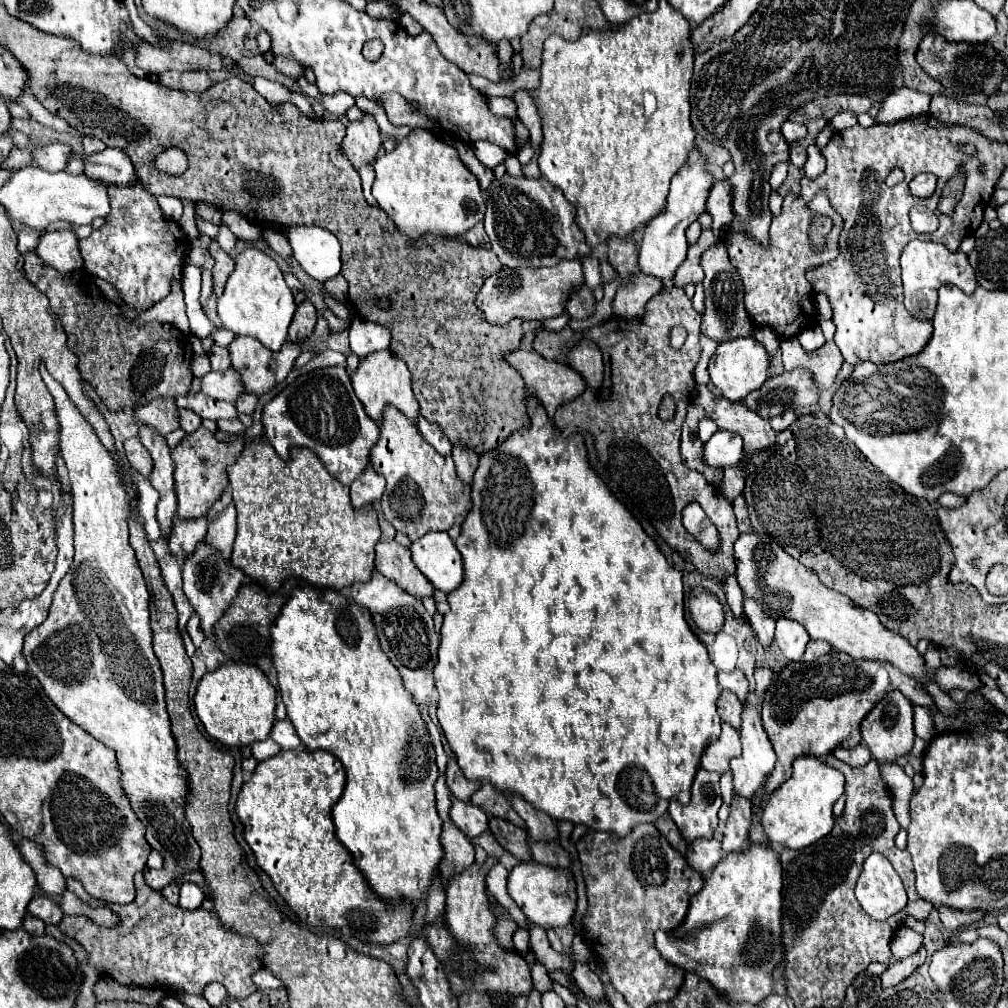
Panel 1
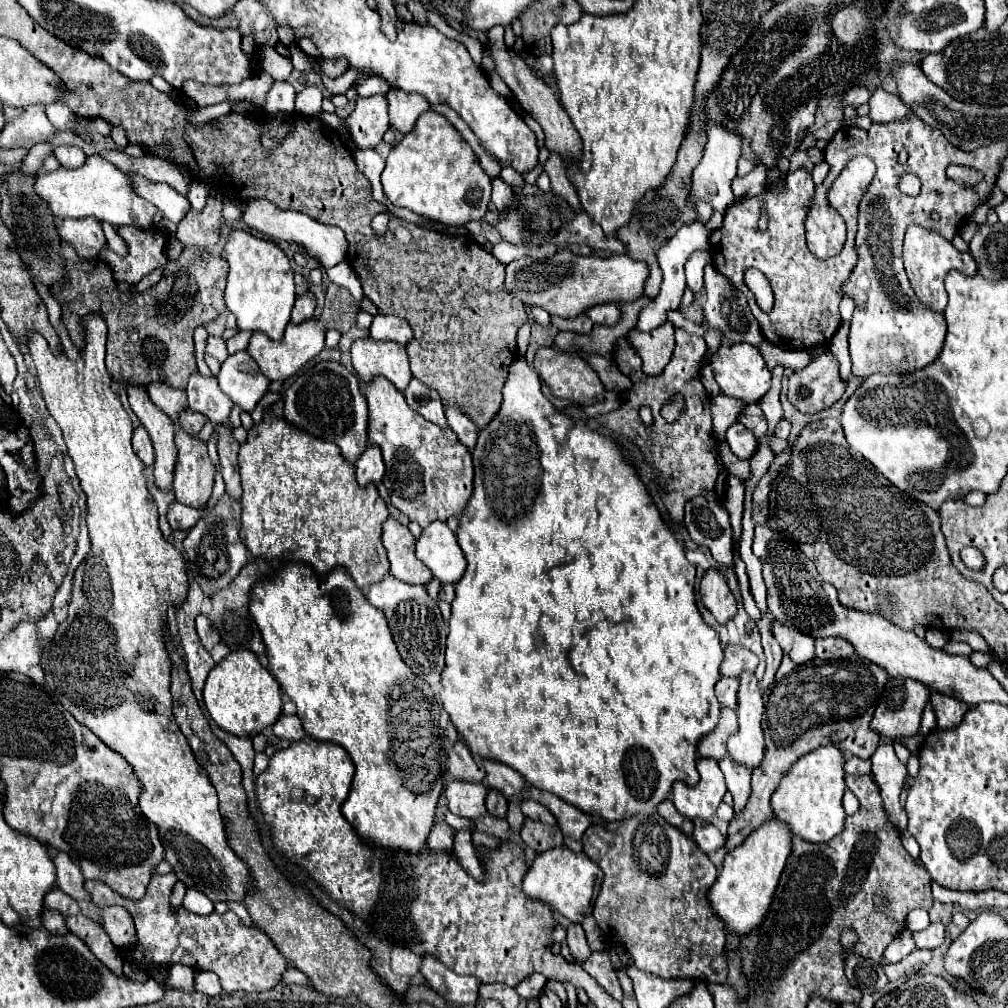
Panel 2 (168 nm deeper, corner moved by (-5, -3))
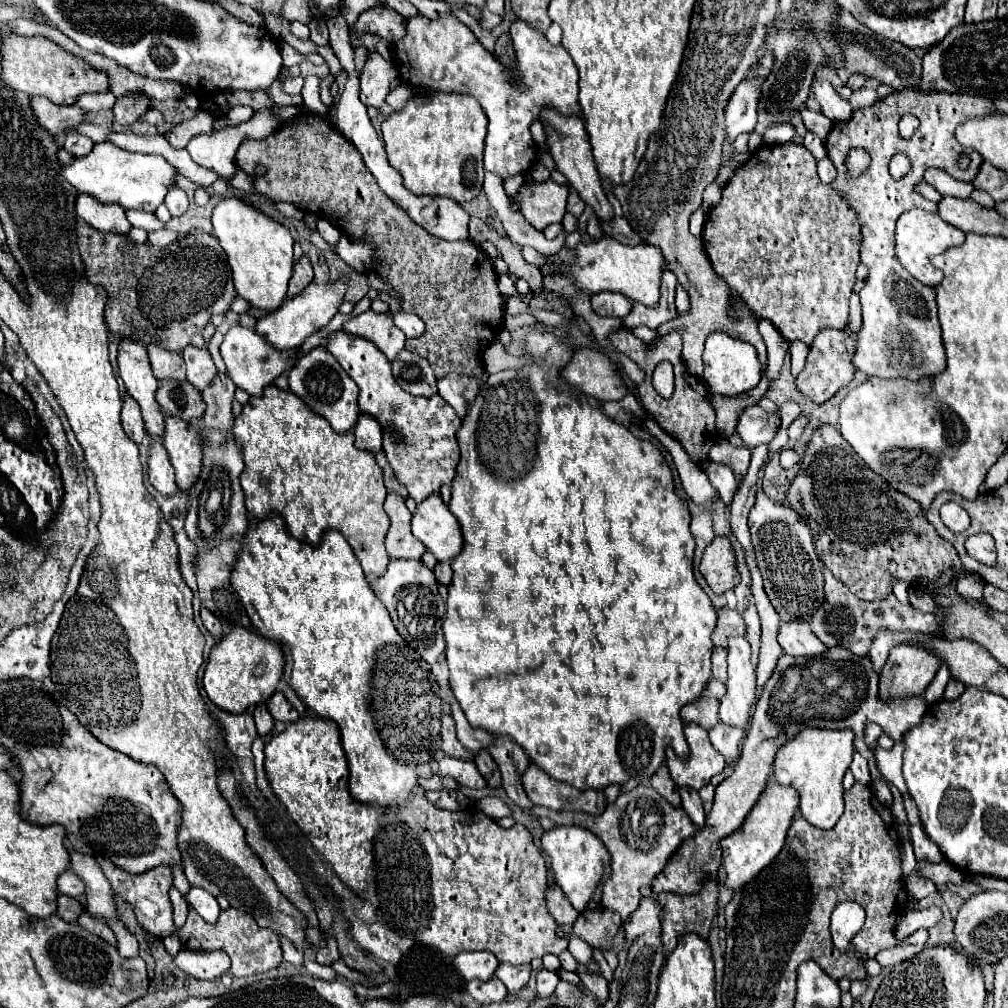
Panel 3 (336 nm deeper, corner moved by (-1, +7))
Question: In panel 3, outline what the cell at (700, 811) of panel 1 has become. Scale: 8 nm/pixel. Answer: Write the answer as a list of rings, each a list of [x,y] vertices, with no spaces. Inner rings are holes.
[[[684,724],[684,736],[690,748],[688,760],[680,760],[672,748],[666,750],[666,764],[676,786],[700,790],[710,782],[714,774],[720,774],[726,766],[724,756],[710,744],[708,732],[698,724]]]

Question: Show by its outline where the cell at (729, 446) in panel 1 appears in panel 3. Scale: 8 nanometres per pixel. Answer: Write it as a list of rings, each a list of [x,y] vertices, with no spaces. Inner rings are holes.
[[[748,406],[738,420],[736,432],[744,440],[748,448],[756,448],[758,444],[768,444],[776,434],[780,426],[778,412],[768,412],[762,406]]]

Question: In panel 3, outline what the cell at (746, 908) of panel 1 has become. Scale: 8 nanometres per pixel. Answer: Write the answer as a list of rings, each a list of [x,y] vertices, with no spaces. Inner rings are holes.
[[[770,776],[764,792],[760,794],[758,802],[752,806],[752,812],[744,820],[744,824],[720,842],[722,858],[724,858],[722,866],[726,870],[724,884],[730,890],[736,890],[736,888],[740,888],[740,884],[746,884],[748,880],[752,880],[752,876],[756,876],[756,872],[760,872],[760,868],[768,866],[776,858],[776,854],[782,850],[786,832],[798,810],[798,798],[800,796],[798,796],[796,788],[776,784],[774,776]]]

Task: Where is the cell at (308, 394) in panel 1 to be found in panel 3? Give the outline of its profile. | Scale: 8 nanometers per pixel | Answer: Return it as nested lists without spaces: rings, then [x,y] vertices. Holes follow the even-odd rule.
[[[324,346],[312,348],[308,354],[302,354],[294,368],[288,374],[290,390],[302,398],[316,414],[324,416],[336,432],[348,432],[354,428],[360,408],[358,408],[358,386],[356,382],[344,372],[344,368],[330,356]]]

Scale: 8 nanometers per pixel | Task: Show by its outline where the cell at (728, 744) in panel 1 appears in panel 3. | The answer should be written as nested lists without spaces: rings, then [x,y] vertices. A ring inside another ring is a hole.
[[[710,678],[700,700],[696,700],[694,704],[682,706],[682,710],[680,710],[682,720],[696,722],[702,728],[710,730],[718,722],[718,704],[720,704],[722,694],[724,694],[724,684],[716,678]]]

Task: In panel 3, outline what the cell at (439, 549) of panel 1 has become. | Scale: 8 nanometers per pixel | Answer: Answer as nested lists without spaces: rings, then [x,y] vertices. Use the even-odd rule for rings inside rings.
[[[438,492],[416,506],[412,514],[412,532],[438,560],[452,560],[462,550],[460,522]]]

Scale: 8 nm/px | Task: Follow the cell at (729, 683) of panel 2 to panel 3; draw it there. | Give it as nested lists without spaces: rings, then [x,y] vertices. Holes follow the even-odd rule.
[[[714,646],[712,652],[712,676],[718,680],[726,680],[726,648]]]

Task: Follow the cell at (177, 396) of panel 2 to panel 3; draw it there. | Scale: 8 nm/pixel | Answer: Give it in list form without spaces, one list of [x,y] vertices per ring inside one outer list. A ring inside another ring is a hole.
[[[148,344],[148,356],[152,362],[152,372],[158,380],[164,380],[164,378],[184,380],[186,368],[180,352],[168,352],[158,344]]]

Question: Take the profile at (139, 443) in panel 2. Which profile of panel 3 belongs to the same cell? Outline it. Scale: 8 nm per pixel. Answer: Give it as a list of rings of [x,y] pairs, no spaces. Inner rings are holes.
[[[124,396],[124,406],[120,412],[120,420],[122,420],[122,428],[128,434],[128,438],[132,438],[136,444],[142,442],[142,438],[146,436],[146,428],[144,428],[144,420],[140,414],[140,408],[136,404],[136,400],[132,396]]]

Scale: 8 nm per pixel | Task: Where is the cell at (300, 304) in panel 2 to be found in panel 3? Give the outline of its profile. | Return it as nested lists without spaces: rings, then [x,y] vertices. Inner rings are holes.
[[[302,256],[296,264],[294,264],[294,274],[290,278],[290,284],[288,284],[288,298],[300,294],[310,282],[312,282],[314,274],[312,274],[312,264],[310,264],[310,258],[308,256]]]

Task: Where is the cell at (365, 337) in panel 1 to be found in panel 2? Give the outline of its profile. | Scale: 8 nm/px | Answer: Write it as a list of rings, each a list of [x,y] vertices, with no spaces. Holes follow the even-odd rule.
[[[378,314],[378,316],[374,316],[368,338],[376,340],[376,342],[400,342],[400,344],[404,342],[404,344],[408,344],[412,340],[412,328],[402,318]]]

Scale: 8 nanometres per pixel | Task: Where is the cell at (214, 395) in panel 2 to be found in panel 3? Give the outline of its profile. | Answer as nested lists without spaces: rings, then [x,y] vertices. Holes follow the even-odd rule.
[[[186,346],[182,350],[184,362],[186,362],[186,380],[194,384],[200,392],[214,380],[216,376],[216,366],[210,358],[210,352],[206,348],[196,348],[196,346]]]

